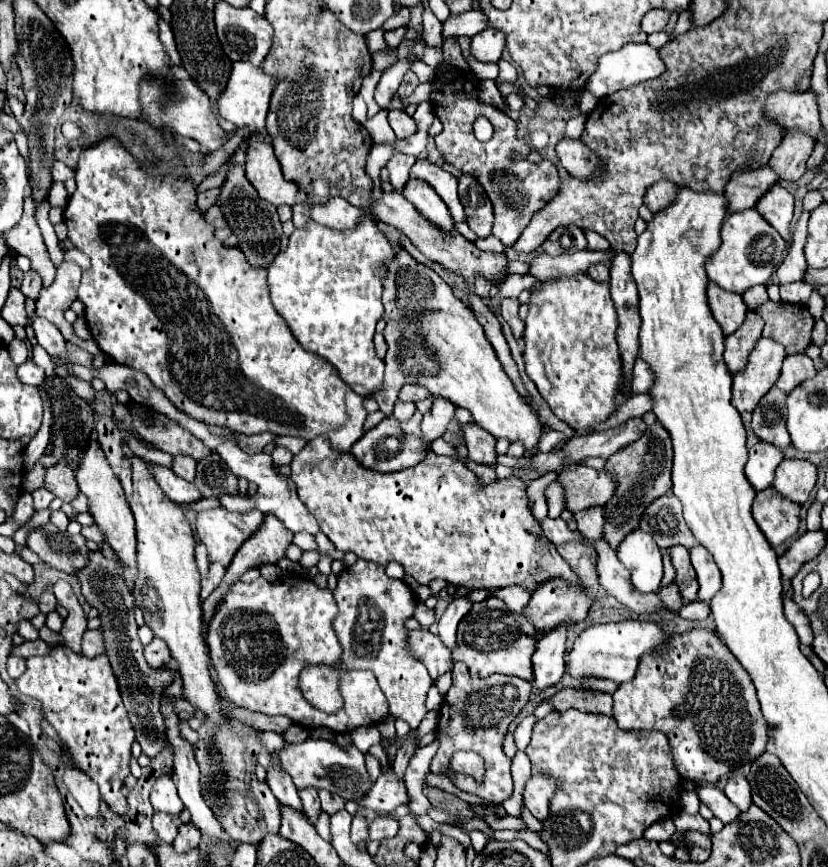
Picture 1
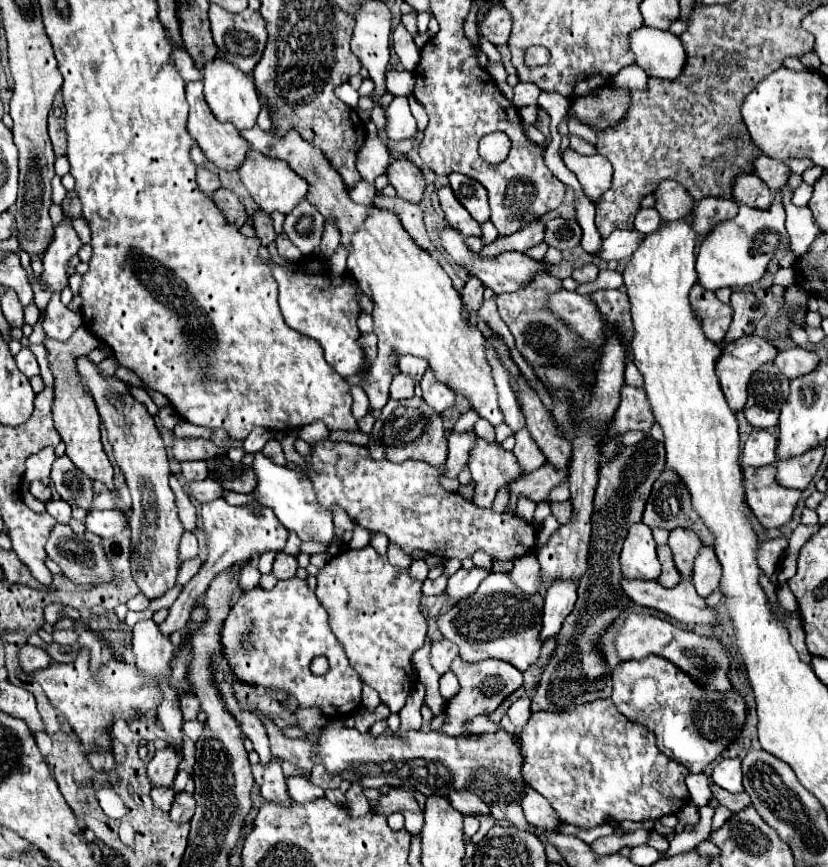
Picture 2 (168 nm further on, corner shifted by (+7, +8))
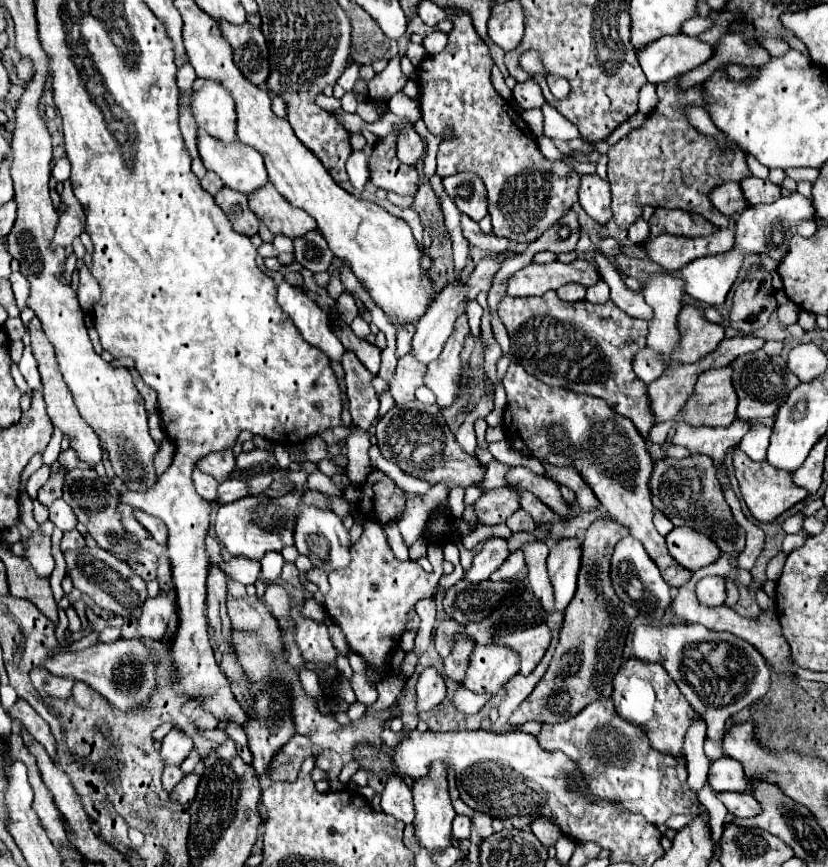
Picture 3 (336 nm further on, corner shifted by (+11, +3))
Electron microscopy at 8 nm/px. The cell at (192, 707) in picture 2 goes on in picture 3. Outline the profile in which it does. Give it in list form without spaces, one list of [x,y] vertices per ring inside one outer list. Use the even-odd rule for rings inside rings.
[[[195,707],[193,711],[193,721],[201,727],[201,729],[217,729],[219,721],[213,719],[213,715],[209,715],[209,711],[201,711],[201,707]]]

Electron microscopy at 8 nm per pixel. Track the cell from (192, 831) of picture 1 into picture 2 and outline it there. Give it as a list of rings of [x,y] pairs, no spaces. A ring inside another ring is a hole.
[[[181,792],[181,794],[175,796],[175,802],[171,806],[169,816],[171,816],[171,820],[175,824],[187,824],[187,822],[191,822],[193,812],[195,812],[195,800],[193,800],[193,796],[189,796],[187,792]]]

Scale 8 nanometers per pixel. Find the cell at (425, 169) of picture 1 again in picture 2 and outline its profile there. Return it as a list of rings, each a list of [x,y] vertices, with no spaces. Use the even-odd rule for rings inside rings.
[[[441,186],[437,190],[437,194],[439,194],[439,204],[445,212],[445,218],[455,230],[459,230],[463,236],[471,236],[471,234],[481,236],[481,226],[477,222],[473,222],[471,214],[457,202],[457,198],[453,196],[453,190],[449,186]]]

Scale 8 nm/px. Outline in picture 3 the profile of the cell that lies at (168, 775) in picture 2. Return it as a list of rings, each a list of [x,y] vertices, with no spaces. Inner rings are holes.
[[[173,727],[161,743],[161,757],[167,765],[181,765],[191,749],[193,749],[191,737],[183,733],[179,727]]]

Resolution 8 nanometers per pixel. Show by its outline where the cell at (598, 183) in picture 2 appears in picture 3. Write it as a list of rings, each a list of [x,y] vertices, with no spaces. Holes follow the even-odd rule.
[[[583,175],[581,177],[579,203],[587,211],[587,215],[593,221],[597,221],[599,225],[605,225],[613,217],[609,183],[603,181],[599,175]]]

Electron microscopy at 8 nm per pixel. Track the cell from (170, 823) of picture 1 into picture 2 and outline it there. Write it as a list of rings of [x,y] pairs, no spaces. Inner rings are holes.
[[[153,788],[151,790],[151,798],[153,798],[153,804],[163,810],[163,812],[169,812],[171,810],[171,804],[173,804],[173,788]]]

